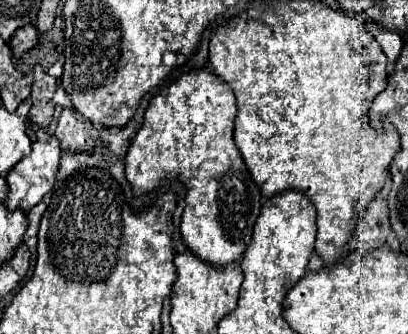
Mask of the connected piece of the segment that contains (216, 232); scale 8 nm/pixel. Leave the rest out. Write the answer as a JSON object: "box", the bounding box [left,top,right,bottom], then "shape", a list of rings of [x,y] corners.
{"box":[125,67,261,265],"shape":[[[205,67],[183,73],[157,89],[145,111],[143,125],[133,137],[125,157],[125,173],[129,183],[133,185],[135,195],[157,189],[163,177],[177,177],[185,185],[185,211],[181,221],[183,241],[197,257],[201,257],[203,261],[211,261],[213,265],[241,261],[243,251],[251,241],[257,215],[261,211],[261,191],[255,185],[233,141],[235,115],[235,95],[225,81],[219,81],[219,77]]]}

